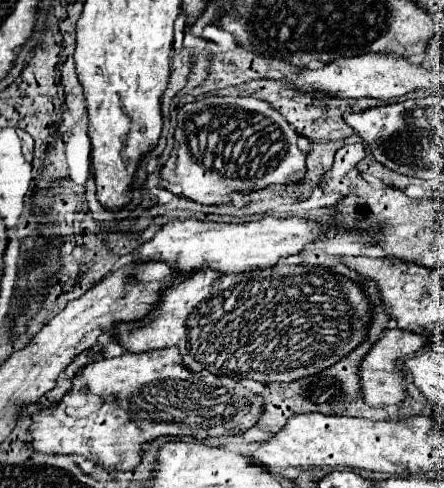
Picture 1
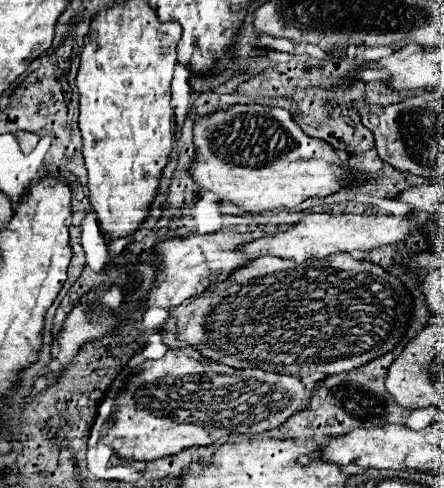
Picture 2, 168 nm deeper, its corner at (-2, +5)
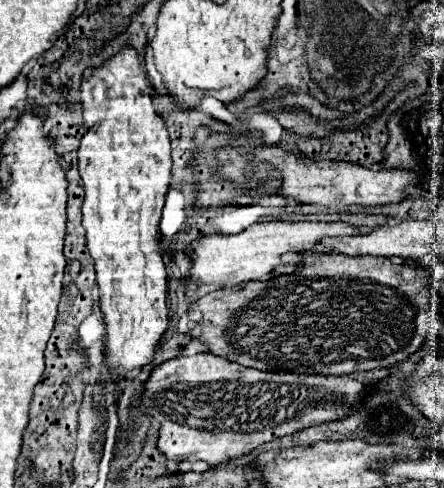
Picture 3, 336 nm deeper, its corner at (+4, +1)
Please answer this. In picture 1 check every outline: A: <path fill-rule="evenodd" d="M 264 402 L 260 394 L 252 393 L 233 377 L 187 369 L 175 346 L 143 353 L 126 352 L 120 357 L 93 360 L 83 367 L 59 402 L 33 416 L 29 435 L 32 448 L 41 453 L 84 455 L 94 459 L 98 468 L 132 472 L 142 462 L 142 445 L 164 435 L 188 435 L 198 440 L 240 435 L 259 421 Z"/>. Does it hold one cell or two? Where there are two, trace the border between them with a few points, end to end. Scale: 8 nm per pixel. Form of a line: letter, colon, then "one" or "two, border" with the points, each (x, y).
A: one

